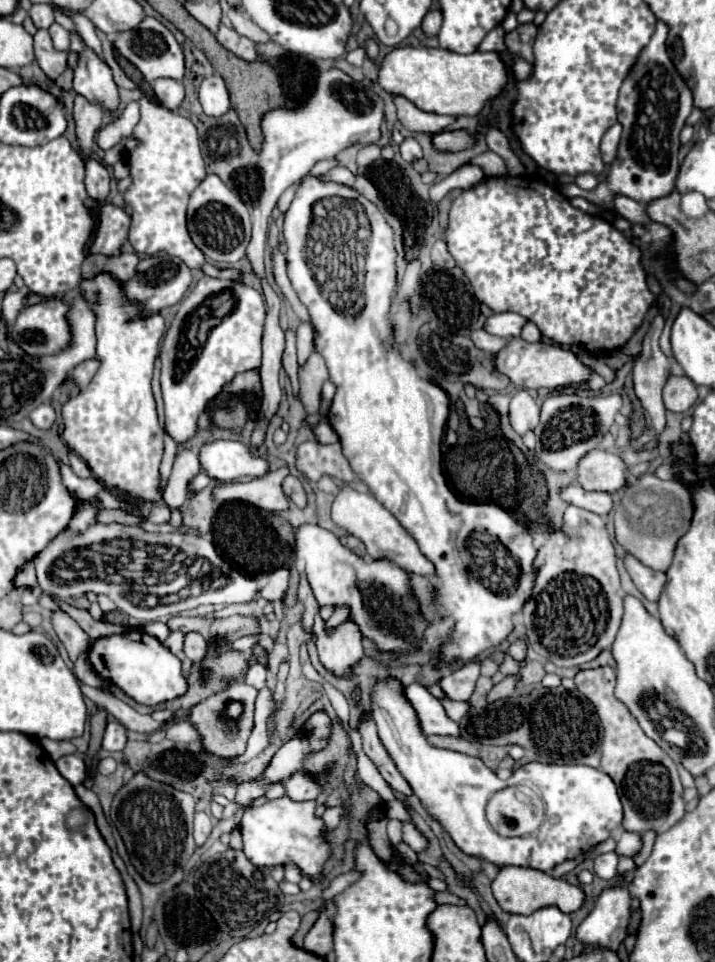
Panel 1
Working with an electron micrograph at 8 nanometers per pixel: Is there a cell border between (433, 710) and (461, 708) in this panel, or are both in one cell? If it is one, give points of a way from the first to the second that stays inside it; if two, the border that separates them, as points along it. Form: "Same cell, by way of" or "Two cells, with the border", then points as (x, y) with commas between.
Two cells, with the border (440, 699), (441, 703), (443, 704), (443, 707), (445, 708), (445, 711), (448, 712), (448, 716), (453, 721), (460, 722)

